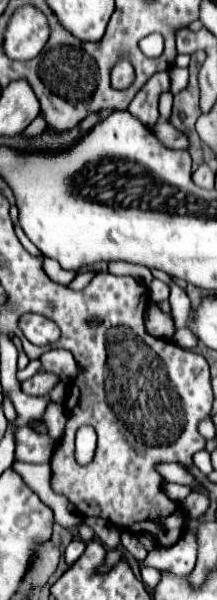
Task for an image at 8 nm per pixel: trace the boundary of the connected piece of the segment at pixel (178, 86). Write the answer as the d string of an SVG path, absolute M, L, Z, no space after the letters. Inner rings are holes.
M173 66L173 68L169 70L169 78L171 78L171 92L173 92L173 94L181 92L181 90L187 86L187 80L189 80L187 68L177 68L177 66Z

